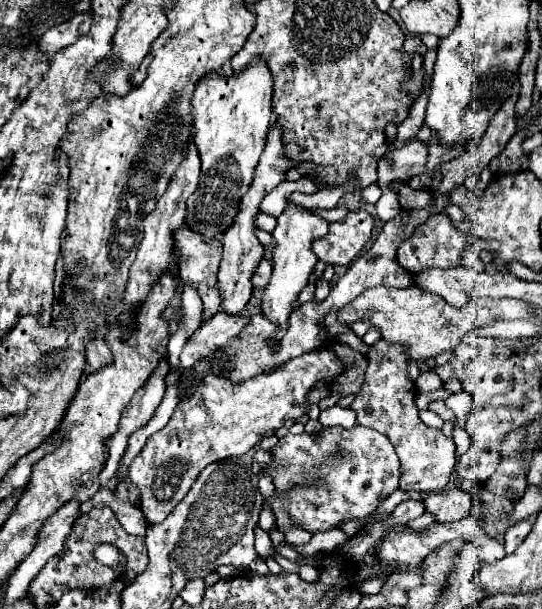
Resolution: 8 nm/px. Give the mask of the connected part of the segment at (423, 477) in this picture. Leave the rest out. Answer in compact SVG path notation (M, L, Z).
M377 341L371 349L369 349L369 367L365 371L365 383L361 385L361 391L355 395L351 409L357 413L357 425L363 427L371 427L379 433L383 433L385 437L389 437L389 441L393 441L393 447L399 455L401 461L401 479L399 479L399 487L403 491L419 491L419 493L437 493L443 491L449 475L453 471L455 465L455 445L451 437L445 437L439 429L431 429L427 427L421 419L419 419L419 411L415 407L415 385L409 381L407 377L407 365L409 359L405 357L405 349L395 347L389 349L389 345L385 345L385 341Z

